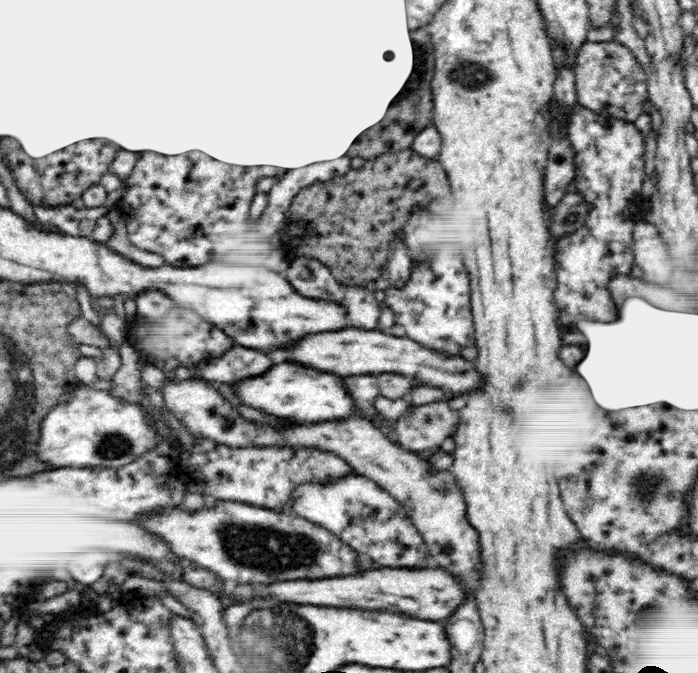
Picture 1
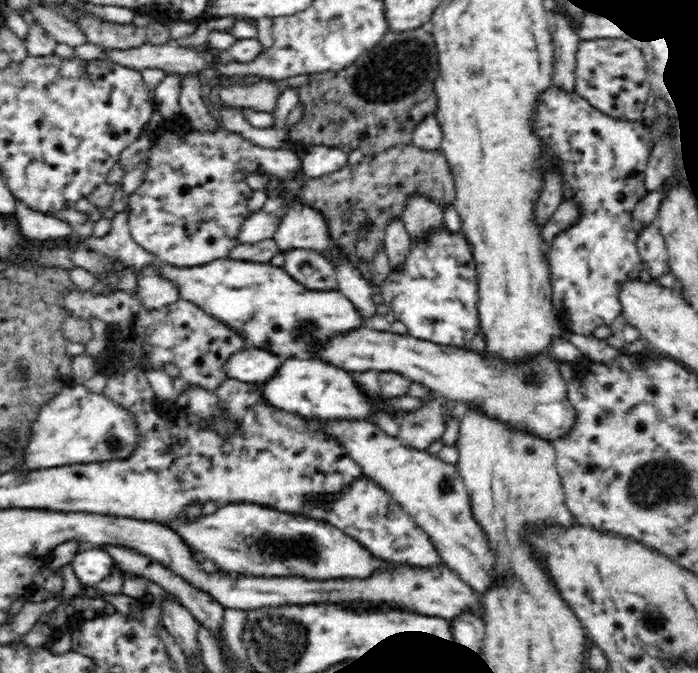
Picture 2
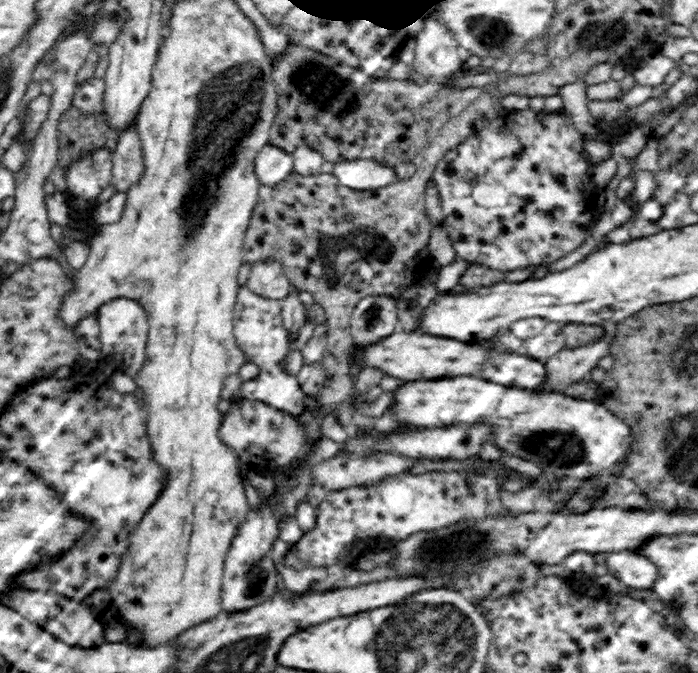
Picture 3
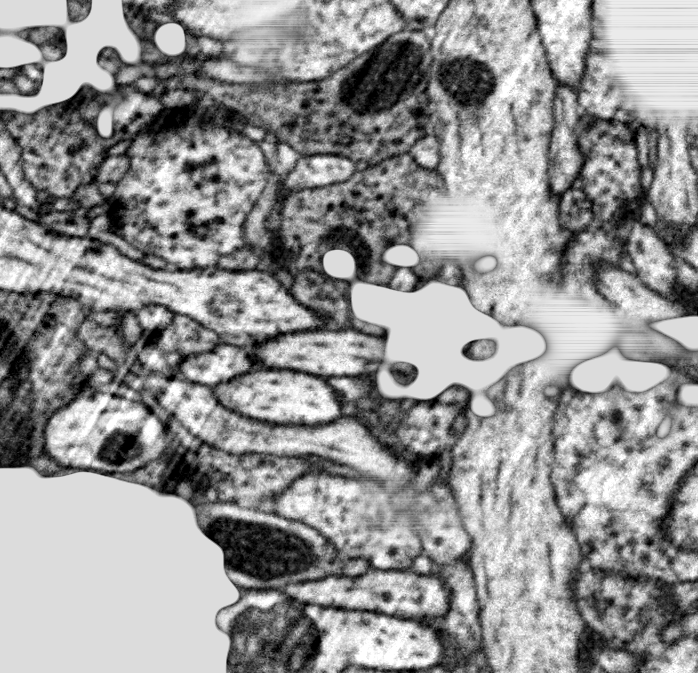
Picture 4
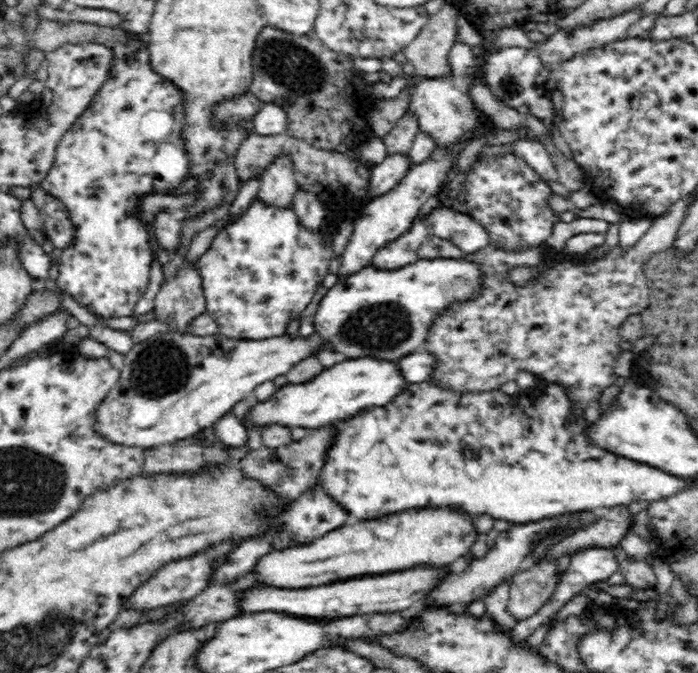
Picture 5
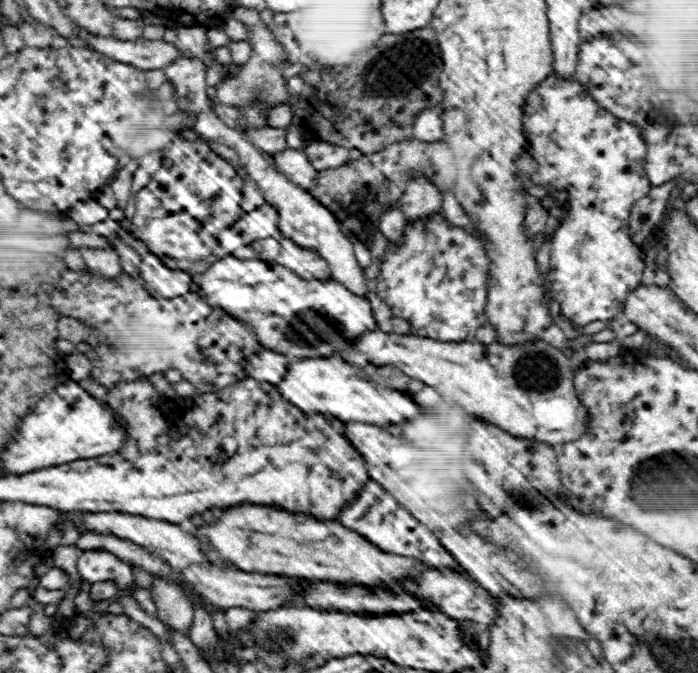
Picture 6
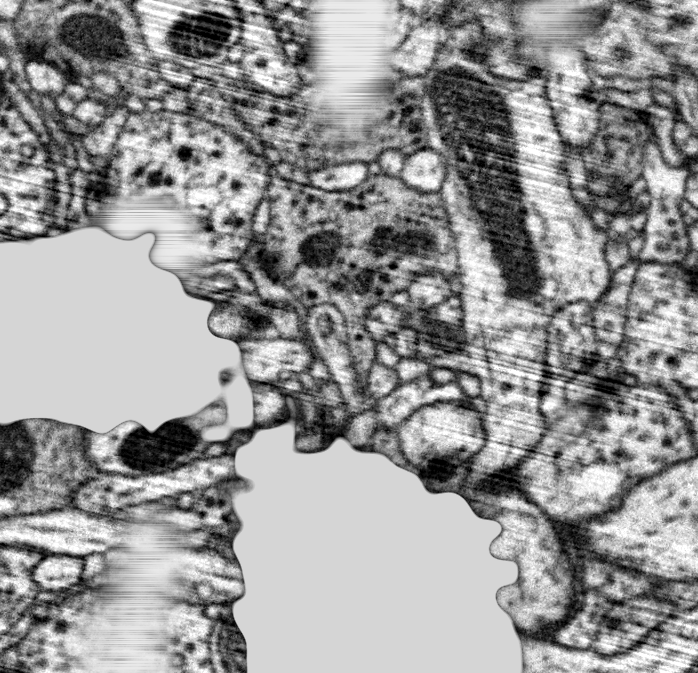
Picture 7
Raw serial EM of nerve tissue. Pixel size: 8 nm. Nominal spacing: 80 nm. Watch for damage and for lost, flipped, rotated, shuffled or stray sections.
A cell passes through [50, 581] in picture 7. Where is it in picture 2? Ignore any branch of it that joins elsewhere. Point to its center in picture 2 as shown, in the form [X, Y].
[90, 565]

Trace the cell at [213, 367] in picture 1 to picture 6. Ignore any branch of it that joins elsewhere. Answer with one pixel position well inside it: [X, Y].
[265, 366]

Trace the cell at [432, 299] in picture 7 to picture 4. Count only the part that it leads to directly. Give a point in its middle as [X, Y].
[425, 256]

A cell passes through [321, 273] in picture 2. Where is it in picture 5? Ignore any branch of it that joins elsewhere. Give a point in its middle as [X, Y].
[395, 256]

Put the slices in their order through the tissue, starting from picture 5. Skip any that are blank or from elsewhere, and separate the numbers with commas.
5, 6, 2, 1, 4, 3, 7

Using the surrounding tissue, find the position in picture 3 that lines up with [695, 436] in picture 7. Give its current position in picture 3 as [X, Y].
[2, 436]

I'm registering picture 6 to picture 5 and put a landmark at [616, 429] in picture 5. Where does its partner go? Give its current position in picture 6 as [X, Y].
[81, 429]

